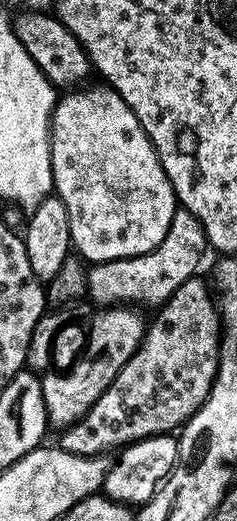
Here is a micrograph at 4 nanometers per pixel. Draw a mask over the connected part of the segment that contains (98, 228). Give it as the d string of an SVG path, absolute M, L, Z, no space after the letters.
M105 84L100 85L93 88L85 86L64 93L59 99L56 99L55 108L51 111L51 169L55 183L53 192L54 195L61 198L61 202L65 202L65 210L69 213L69 230L71 231L74 251L88 265L133 258L153 250L165 238L165 234L173 222L173 214L177 207L173 186L169 182L169 178L159 161L159 155L155 152L155 147L151 144L150 138L145 134L137 114L133 114L133 110L127 105L125 98L121 98L121 94L117 94L114 88Z

